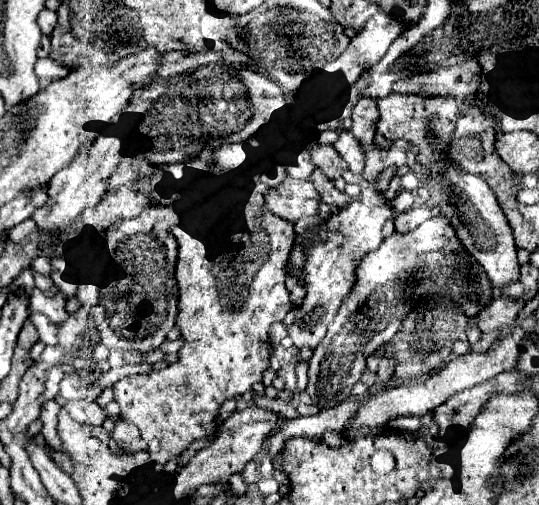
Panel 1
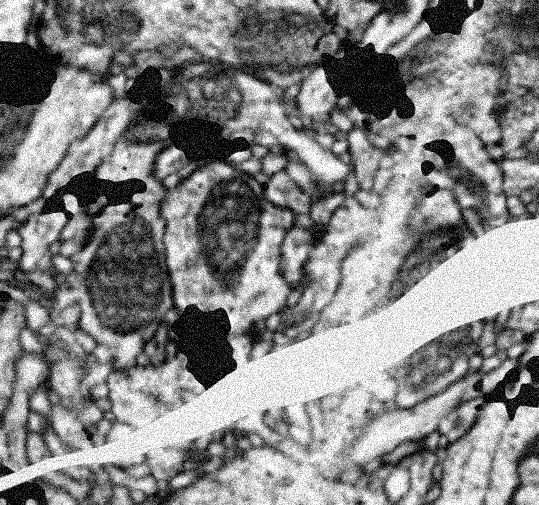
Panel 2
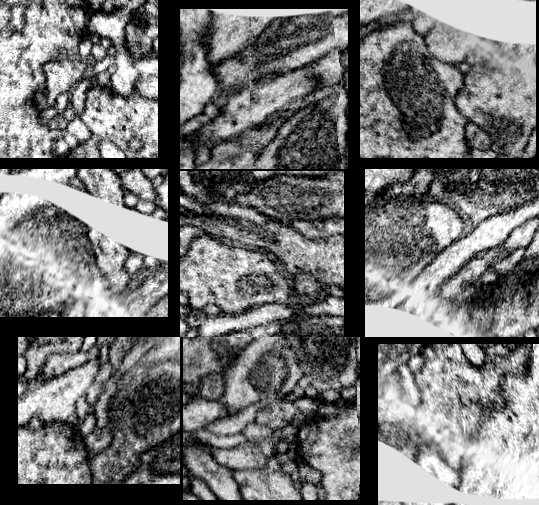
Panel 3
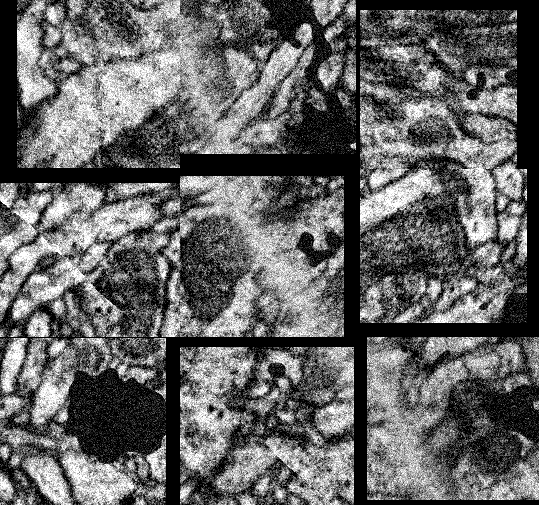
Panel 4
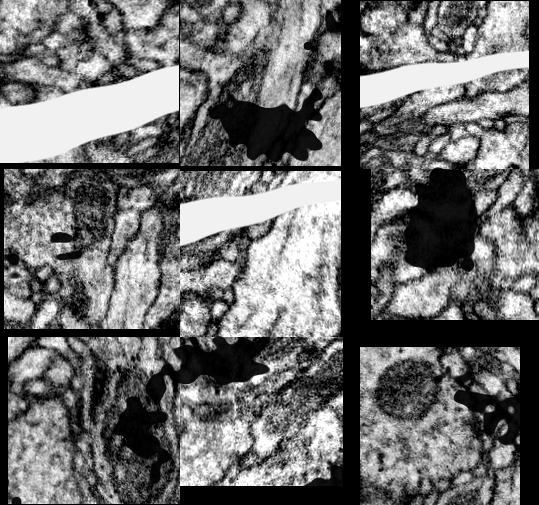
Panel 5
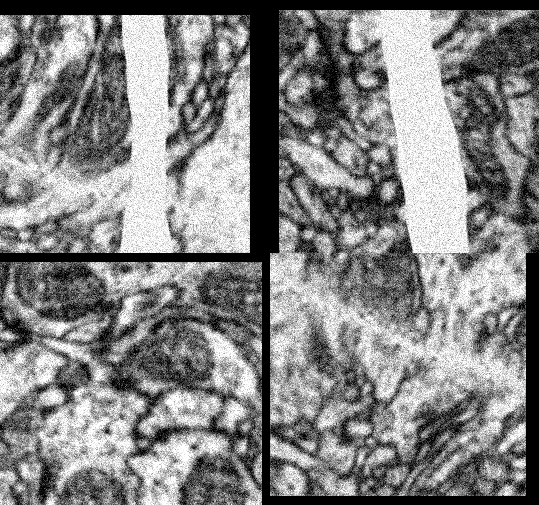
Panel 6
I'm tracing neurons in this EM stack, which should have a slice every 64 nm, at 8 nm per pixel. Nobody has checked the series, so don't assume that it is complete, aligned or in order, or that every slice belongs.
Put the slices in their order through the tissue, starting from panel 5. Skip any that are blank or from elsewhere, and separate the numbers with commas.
5, 6, 2, 1, 4, 3

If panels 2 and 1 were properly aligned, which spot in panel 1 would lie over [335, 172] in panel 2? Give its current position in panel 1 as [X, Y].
[341, 170]

